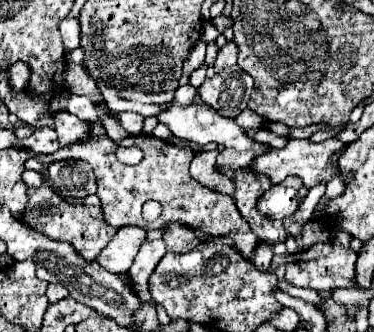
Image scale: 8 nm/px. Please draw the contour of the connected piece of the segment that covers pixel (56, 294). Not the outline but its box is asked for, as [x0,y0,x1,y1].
[47,285,69,303]

